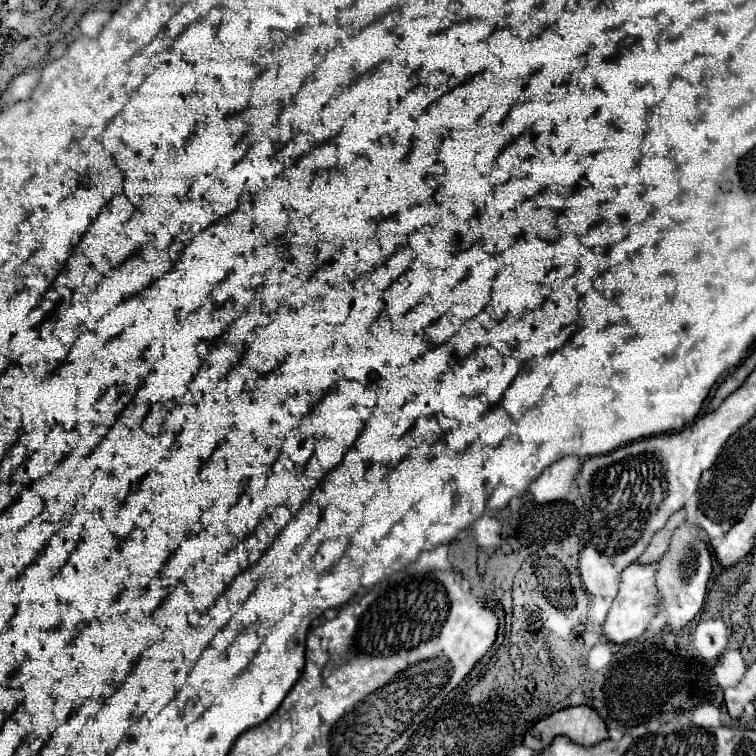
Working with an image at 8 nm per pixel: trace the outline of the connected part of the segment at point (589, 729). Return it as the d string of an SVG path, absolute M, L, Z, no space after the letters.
M587 705L565 707L555 711L553 715L537 721L523 737L523 745L533 751L543 751L551 739L557 735L565 735L579 745L595 745L607 739L607 729L603 719Z

